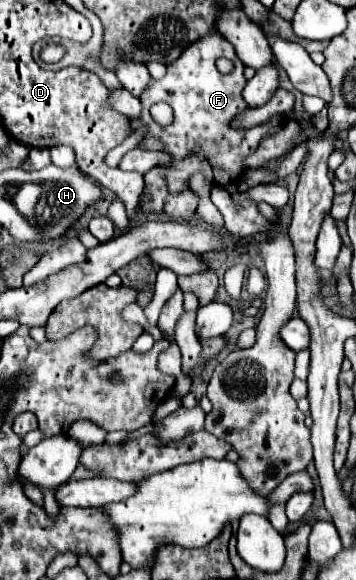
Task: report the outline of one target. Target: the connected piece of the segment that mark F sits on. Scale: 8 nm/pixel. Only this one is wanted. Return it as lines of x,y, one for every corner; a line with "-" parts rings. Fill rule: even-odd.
220,36
220,38
204,38
204,42
196,42
196,46
188,46
188,54
182,54
176,62
168,64
166,76
162,80
152,80
152,86
148,86
148,92
140,96
140,102
144,106
144,116
130,120
132,132
140,124
148,124
148,134
164,140
170,152
170,162
164,168
168,170
166,178
172,192
180,192
188,188
188,178
194,172
204,172
204,176
214,186
234,182
244,170
242,158
258,146
262,136
268,136
280,130
282,116
274,116
268,124
254,126
250,130
230,128
230,120
236,114
246,110
242,100
244,84
246,84
244,66
236,58
232,44
224,36
-
222,56
234,64
234,70
230,74
222,74
216,68
216,60
-
156,102
166,102
172,106
174,110
172,124
160,126
150,116
150,108

